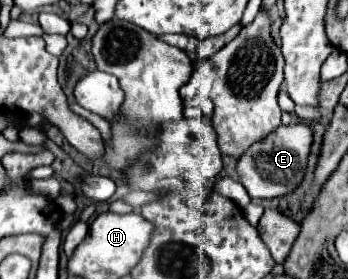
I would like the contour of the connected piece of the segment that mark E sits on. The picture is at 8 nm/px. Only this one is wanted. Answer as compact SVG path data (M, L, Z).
M294 122L290 126L276 128L270 140L262 140L262 144L254 144L254 148L248 148L242 160L238 160L236 170L250 198L280 198L294 192L302 184L306 174L312 136L314 132L310 126L306 126L304 122Z

